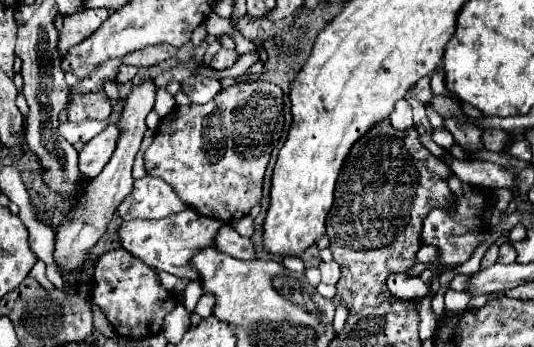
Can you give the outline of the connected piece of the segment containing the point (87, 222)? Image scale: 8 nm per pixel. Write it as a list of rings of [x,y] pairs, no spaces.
[[[145,82],[137,88],[131,90],[127,104],[123,108],[123,116],[117,122],[121,136],[117,140],[117,148],[111,156],[111,160],[107,162],[107,166],[103,168],[103,172],[91,180],[91,184],[87,186],[87,194],[79,200],[77,208],[73,214],[69,214],[69,220],[63,222],[63,226],[59,226],[55,238],[55,262],[59,266],[59,270],[69,272],[71,268],[77,268],[85,256],[89,254],[89,248],[103,236],[115,208],[123,202],[123,198],[133,190],[133,176],[131,176],[131,166],[133,166],[133,158],[141,146],[141,138],[147,130],[145,126],[145,116],[153,110],[153,102],[155,102],[155,92],[157,86],[151,82]]]

